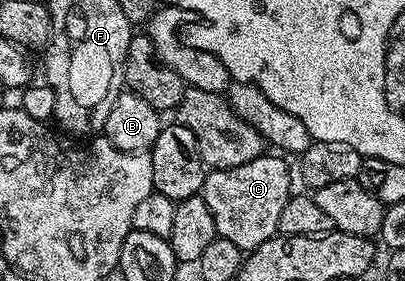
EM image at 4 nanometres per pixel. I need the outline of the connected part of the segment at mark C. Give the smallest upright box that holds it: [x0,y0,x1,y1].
[200,153,292,253]

